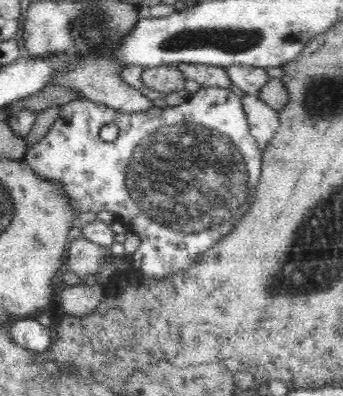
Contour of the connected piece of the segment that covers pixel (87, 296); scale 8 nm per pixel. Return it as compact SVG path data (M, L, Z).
M99 284L62 286L59 288L58 304L63 308L64 314L79 317L87 316L103 300L103 289L104 286Z

